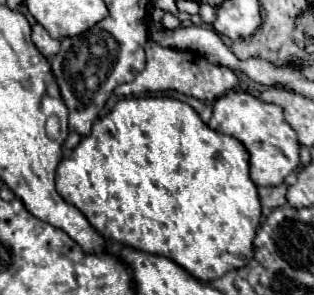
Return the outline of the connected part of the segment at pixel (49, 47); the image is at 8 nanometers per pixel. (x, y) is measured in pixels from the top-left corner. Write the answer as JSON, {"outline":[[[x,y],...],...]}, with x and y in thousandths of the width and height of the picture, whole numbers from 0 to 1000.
{"outline":[[[105,78],[105,146],[150,200],[162,200],[188,173],[188,139],[156,125],[156,112],[124,78]]]}

